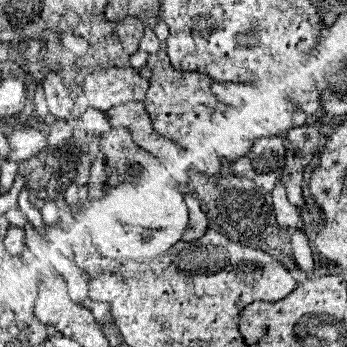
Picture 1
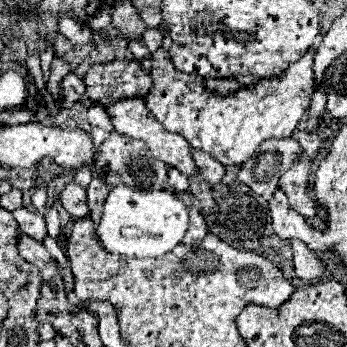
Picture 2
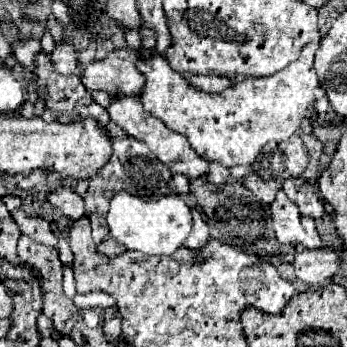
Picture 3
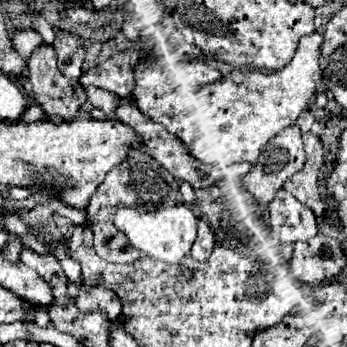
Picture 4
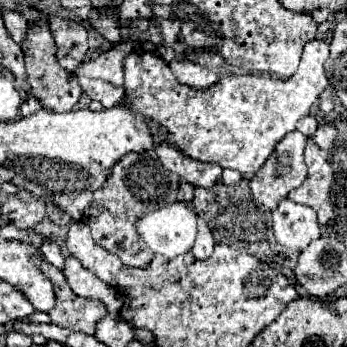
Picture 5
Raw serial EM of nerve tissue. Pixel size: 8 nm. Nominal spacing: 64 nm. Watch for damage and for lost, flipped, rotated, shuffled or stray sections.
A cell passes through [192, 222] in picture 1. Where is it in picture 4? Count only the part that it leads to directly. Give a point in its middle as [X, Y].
[203, 250]

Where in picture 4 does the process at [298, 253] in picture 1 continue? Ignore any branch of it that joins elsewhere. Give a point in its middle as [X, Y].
[318, 261]

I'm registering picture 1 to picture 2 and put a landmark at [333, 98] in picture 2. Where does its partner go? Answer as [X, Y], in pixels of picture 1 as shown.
[336, 95]

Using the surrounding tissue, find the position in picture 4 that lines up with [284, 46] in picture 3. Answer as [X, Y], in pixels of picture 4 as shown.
[281, 40]

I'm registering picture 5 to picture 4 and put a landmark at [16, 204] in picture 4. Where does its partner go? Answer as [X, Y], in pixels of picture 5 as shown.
[13, 198]

